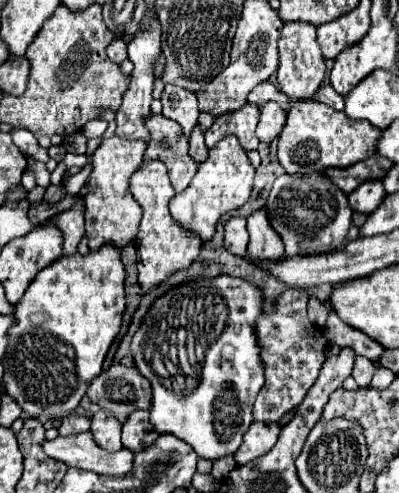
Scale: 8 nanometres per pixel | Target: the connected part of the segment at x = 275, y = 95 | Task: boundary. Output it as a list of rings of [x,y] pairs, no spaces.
[[[262,82],[262,84],[258,84],[258,86],[248,94],[248,102],[256,104],[256,106],[266,104],[268,100],[278,102],[284,110],[290,108],[290,106],[288,106],[288,98],[284,98],[284,94],[282,94],[272,82]]]

